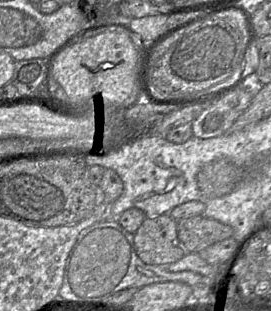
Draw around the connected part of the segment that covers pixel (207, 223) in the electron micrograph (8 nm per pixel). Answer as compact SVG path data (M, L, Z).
M197 215L178 221L178 237L186 250L197 253L233 236L233 229L220 221Z

